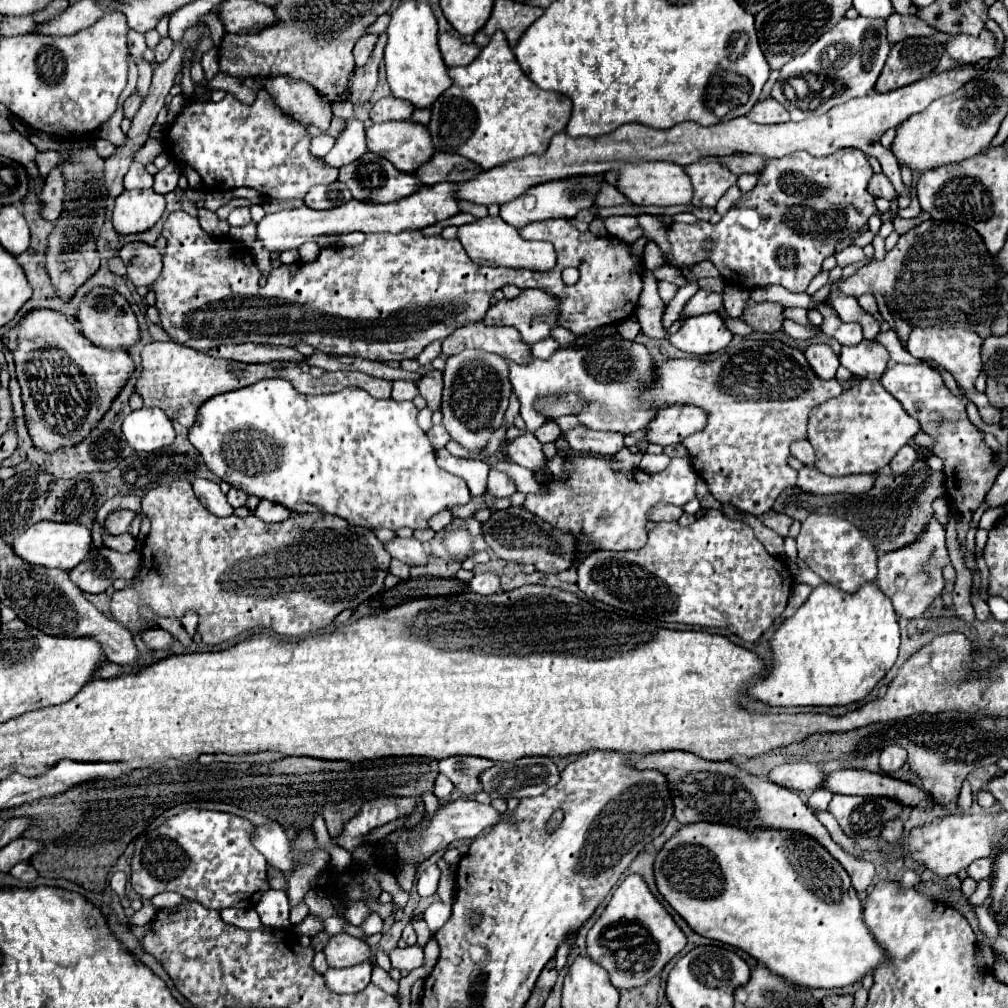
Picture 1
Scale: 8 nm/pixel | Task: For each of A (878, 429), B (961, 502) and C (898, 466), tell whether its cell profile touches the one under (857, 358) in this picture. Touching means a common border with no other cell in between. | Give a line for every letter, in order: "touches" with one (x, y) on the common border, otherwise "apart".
A: touches (867, 378)
B: touches (885, 371)
C: apart

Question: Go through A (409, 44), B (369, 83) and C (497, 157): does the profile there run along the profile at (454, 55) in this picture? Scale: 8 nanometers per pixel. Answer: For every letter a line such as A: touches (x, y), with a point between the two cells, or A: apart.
A: touches (440, 53)
B: apart
C: touches (466, 64)

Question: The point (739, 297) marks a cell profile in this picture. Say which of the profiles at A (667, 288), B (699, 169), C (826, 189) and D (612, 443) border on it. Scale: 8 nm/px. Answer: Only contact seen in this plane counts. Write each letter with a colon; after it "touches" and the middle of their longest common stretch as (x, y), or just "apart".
A: apart
B: apart
C: touches (738, 286)
D: apart

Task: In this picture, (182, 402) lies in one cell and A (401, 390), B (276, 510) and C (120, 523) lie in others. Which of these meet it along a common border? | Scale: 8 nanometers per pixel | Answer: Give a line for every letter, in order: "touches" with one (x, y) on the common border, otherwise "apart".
A: touches (390, 389)
B: apart
C: apart

